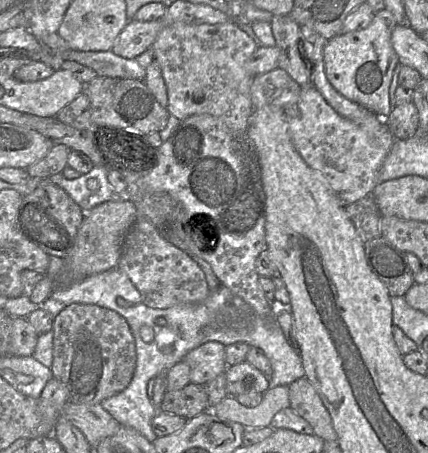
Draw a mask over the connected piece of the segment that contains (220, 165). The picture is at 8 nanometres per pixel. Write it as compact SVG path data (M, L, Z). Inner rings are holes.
M198 114L192 115L182 121L180 121L177 128L171 134L171 136L162 143L157 149L156 164L152 170L142 175L142 189L149 192L164 192L176 199L182 206L186 220L194 222L194 225L203 228L203 232L206 233L208 239L208 247L212 254L205 255L201 252L201 258L206 260L211 266L215 276L220 281L221 285L229 288L234 294L242 298L247 304L249 304L253 310L262 318L274 318L274 314L271 308L271 302L269 302L259 285L259 274L255 268L255 261L258 255L266 250L266 238L265 238L265 223L266 223L266 196L262 183L261 167L258 159L258 155L254 149L253 144L247 138L245 132L232 132L228 127L217 117L210 114Z

